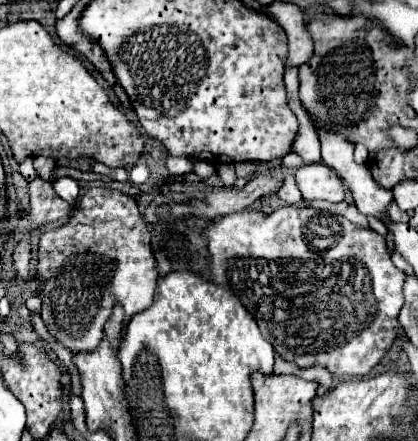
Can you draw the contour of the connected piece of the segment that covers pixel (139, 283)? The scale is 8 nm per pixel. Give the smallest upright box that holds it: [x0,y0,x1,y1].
[36,189,158,353]

